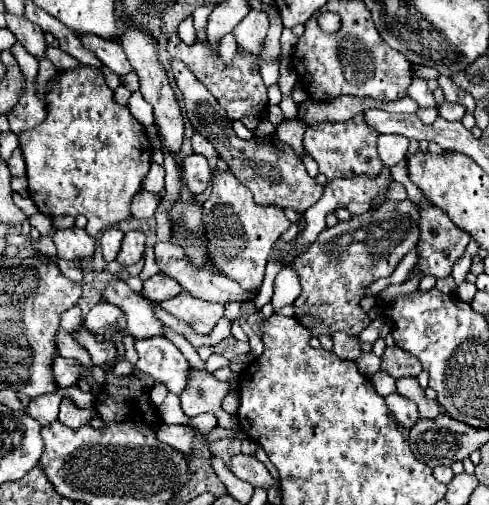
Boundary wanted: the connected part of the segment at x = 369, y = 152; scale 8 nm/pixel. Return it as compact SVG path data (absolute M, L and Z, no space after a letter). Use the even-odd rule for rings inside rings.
M356 115L342 123L324 121L324 123L308 125L304 133L304 149L318 163L320 173L326 175L328 179L358 177L358 175L374 179L384 169L384 163L376 151L376 139L378 139L378 133L372 131L372 127L364 121L362 115Z

